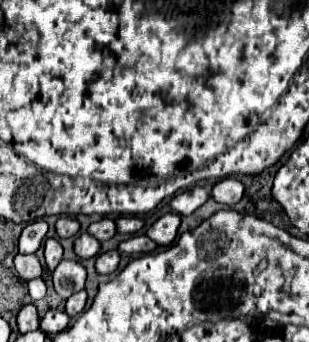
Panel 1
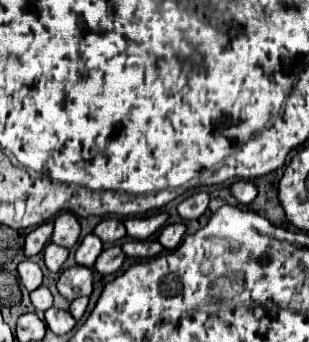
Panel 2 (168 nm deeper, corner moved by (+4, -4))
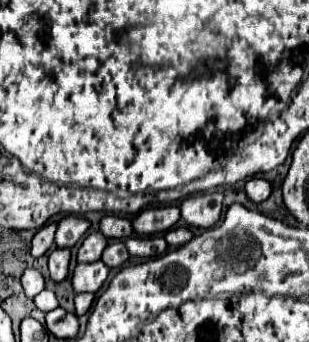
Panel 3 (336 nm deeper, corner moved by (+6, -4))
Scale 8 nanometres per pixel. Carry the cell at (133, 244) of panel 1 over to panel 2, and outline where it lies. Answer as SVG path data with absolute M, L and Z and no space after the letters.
M155 239L147 241L125 241L123 251L127 257L137 257L137 259L151 259L163 251L163 245Z

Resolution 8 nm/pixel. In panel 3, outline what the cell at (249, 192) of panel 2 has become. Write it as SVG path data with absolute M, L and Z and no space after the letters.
M249 179L249 181L245 183L245 193L247 193L247 197L249 197L251 201L261 203L261 201L265 201L265 199L269 197L271 185L269 185L265 179Z

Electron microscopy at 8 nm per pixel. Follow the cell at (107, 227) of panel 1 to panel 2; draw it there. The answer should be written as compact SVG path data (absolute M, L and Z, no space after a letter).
M109 217L109 219L103 219L95 231L93 231L103 243L115 243L115 241L121 241L127 233L125 233L125 225L121 219L117 217Z

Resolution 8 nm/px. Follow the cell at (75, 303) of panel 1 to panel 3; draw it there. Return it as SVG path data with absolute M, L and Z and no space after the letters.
M79 293L75 295L75 313L81 317L83 313L87 313L87 309L91 307L95 295L93 293Z

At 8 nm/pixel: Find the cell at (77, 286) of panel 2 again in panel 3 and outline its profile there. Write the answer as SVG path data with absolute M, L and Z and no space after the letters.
M103 261L79 263L71 275L73 291L75 293L97 293L103 281L107 279L107 275L109 275L109 269L105 267Z

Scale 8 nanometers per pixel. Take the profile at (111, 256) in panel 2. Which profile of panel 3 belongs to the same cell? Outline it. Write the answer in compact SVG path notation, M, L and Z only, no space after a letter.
M111 243L105 247L103 255L101 255L101 261L109 267L109 269L115 269L115 267L121 267L125 261L127 261L129 253L125 249L123 243Z

